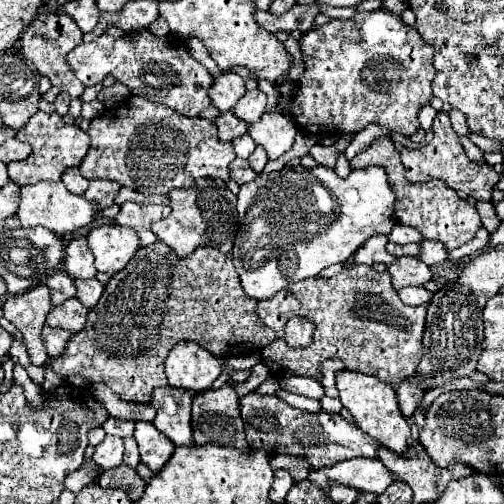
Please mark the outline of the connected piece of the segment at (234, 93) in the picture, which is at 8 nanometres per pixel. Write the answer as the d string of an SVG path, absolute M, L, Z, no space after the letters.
M225 72L219 78L213 80L213 86L209 88L211 102L221 110L231 110L235 106L235 100L245 94L245 80L235 72Z

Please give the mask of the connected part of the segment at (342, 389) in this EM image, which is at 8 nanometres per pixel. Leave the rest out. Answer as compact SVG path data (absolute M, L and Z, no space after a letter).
M339 370L337 372L337 388L339 388L341 402L353 414L357 428L361 428L371 438L379 440L379 444L383 444L387 450L391 450L395 454L407 452L407 448L409 448L407 440L411 436L411 426L407 424L407 420L399 412L395 388L391 384L387 384L375 376L363 374L363 372Z

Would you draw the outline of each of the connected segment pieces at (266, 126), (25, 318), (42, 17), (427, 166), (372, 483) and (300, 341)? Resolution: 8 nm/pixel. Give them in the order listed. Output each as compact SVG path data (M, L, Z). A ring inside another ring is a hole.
M265 112L257 122L249 124L247 134L255 140L255 144L263 146L269 160L277 160L285 154L297 136L299 128L291 116L281 112Z
M37 284L23 294L9 296L3 304L3 316L11 320L23 334L29 362L33 366L43 366L47 362L47 352L43 348L43 342L39 340L39 332L45 324L47 312L53 308L49 298L49 288L45 284Z
M57 12L57 14L39 14L37 20L33 20L27 30L21 36L21 50L23 56L35 64L35 68L39 70L39 74L49 76L53 86L61 86L63 92L69 92L73 98L79 98L83 92L83 84L79 84L79 80L75 80L73 72L67 68L65 56L67 52L71 52L71 48L75 48L81 42L83 32L79 30L79 26L75 24L75 20L71 20L71 16L67 16L65 12Z
M437 112L435 122L433 122L433 140L425 146L425 148L403 148L401 150L401 162L405 166L407 178L411 182L427 182L431 178L439 178L443 180L449 188L457 190L457 192L465 192L467 196L475 198L475 200L491 200L493 188L497 186L497 182L501 180L501 174L497 174L493 170L493 166L489 164L479 164L467 158L463 146L457 140L455 130L451 128L451 122L447 120L445 112Z
M351 458L345 462L339 462L331 468L323 468L319 472L311 470L307 476L313 484L319 484L325 494L329 494L329 482L339 482L345 486L351 486L361 492L373 492L373 494L383 494L387 486L395 482L395 476L383 468L379 460L371 458Z
M291 320L285 328L285 340L289 346L307 346L311 342L311 322L309 320Z

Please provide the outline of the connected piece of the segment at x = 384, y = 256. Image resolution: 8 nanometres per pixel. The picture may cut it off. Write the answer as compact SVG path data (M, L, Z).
M373 236L373 238L369 238L369 240L357 250L357 254L355 254L352 263L346 262L344 264L344 268L348 269L358 264L371 266L371 264L375 263L389 264L389 262L395 262L395 258L385 252L383 236Z

